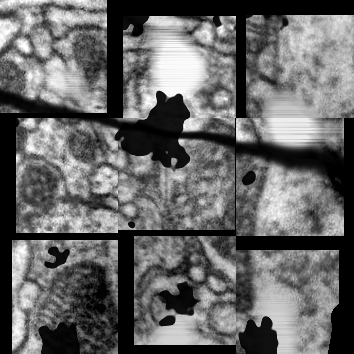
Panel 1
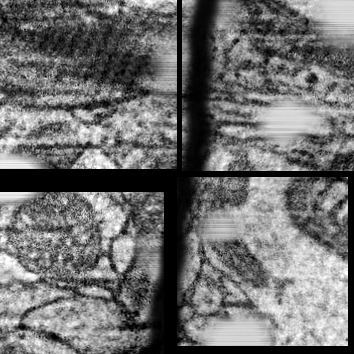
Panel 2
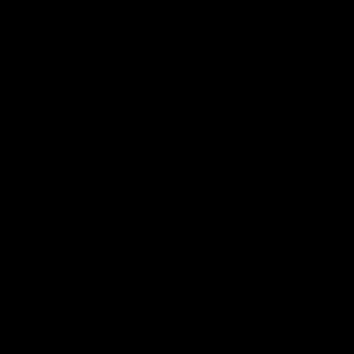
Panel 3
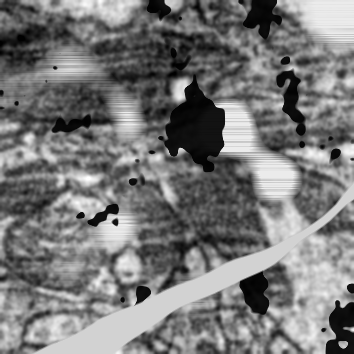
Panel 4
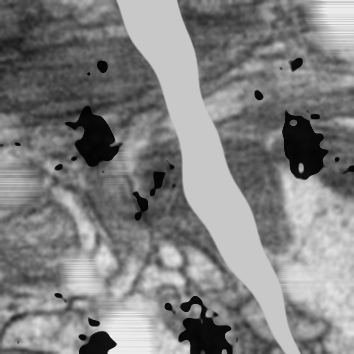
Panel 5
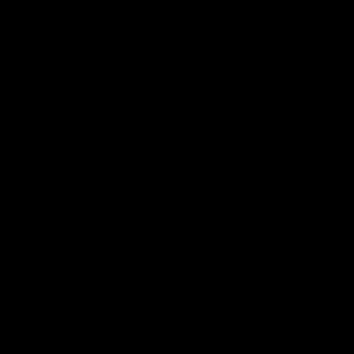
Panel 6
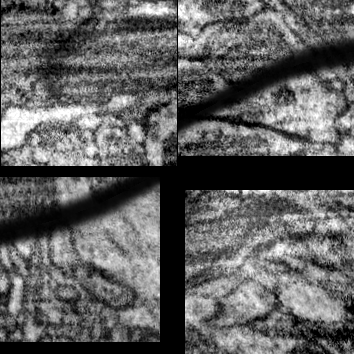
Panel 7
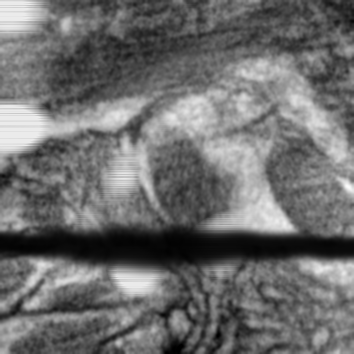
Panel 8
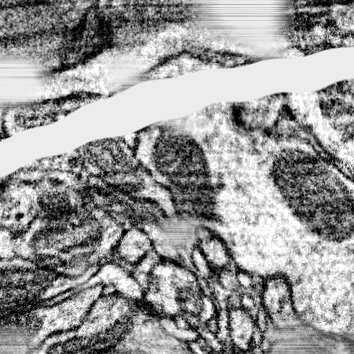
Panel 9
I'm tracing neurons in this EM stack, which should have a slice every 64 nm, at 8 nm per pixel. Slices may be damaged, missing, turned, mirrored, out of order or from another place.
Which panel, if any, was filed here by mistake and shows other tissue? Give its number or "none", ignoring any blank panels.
1

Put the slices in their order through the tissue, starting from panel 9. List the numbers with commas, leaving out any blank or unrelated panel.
9, 8, 7, 5, 4, 2

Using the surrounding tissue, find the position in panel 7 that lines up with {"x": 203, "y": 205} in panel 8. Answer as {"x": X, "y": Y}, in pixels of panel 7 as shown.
{"x": 18, "y": 185}

